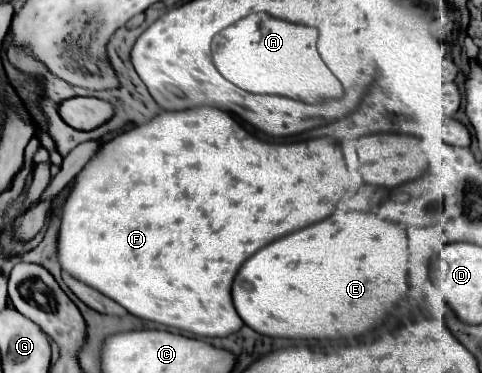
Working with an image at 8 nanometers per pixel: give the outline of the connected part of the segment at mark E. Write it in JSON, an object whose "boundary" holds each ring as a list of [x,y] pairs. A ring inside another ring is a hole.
{"boundary":[[[335,211],[325,221],[319,221],[319,223],[313,223],[309,227],[303,227],[299,231],[293,231],[293,233],[265,245],[255,255],[251,255],[241,265],[241,269],[233,281],[231,295],[233,295],[233,305],[239,313],[239,317],[245,321],[245,325],[249,325],[251,329],[255,329],[261,335],[287,337],[287,339],[349,339],[349,337],[363,335],[363,333],[371,331],[373,327],[377,327],[379,323],[383,323],[385,315],[393,309],[393,305],[405,297],[407,289],[409,287],[407,287],[407,235],[405,235],[405,229],[397,223],[391,223],[391,221],[377,217],[375,213]]]}

